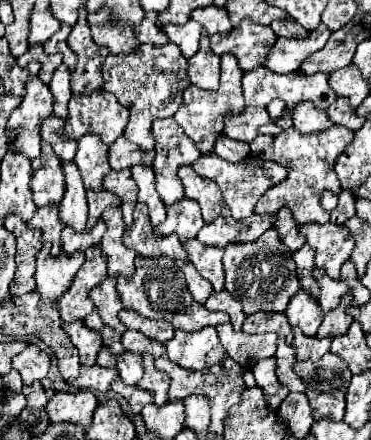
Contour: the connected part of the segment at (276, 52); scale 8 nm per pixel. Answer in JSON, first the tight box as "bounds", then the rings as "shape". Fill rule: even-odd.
{"bounds":[264,24,330,74],"shape":[[[320,24],[316,30],[308,32],[306,38],[278,38],[264,66],[278,74],[296,72],[310,54],[324,48],[328,36],[330,30],[324,24]]]}

